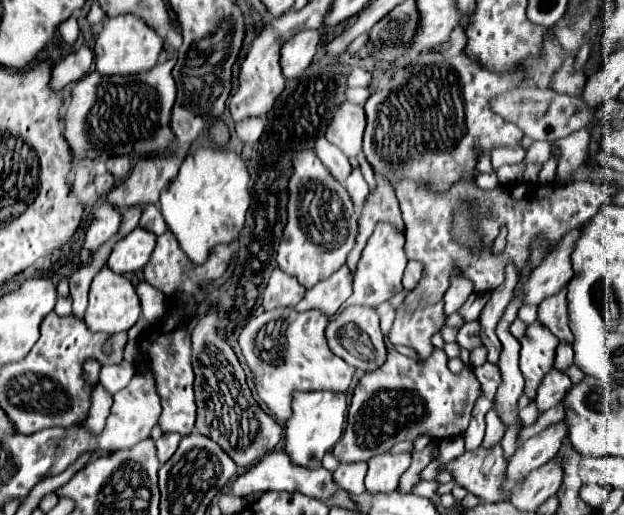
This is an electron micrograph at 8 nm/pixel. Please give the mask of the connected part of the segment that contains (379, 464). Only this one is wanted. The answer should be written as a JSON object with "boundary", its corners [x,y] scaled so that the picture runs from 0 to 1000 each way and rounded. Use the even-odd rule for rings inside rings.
{"boundary":[[[611,882],[591,893],[591,917],[585,924],[585,951],[591,959],[633,955],[643,920],[655,909],[659,882]]]}

